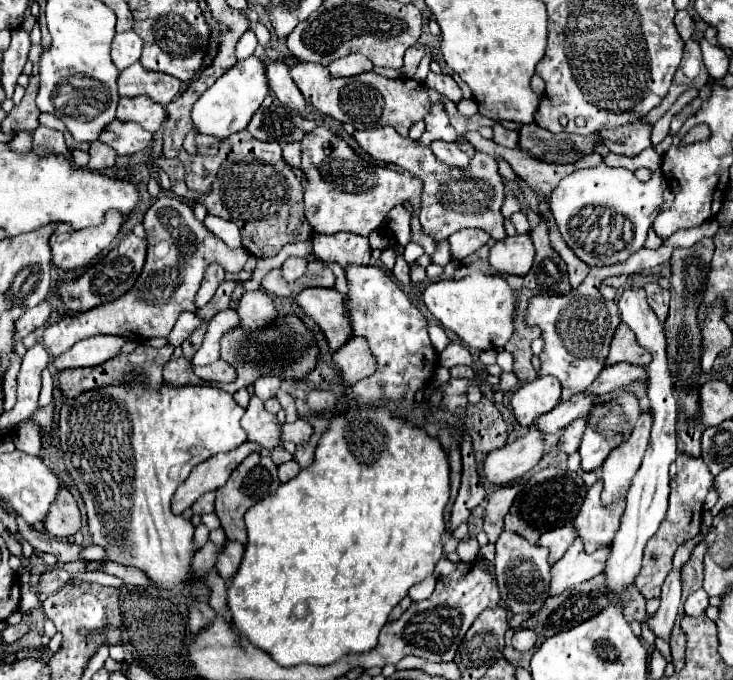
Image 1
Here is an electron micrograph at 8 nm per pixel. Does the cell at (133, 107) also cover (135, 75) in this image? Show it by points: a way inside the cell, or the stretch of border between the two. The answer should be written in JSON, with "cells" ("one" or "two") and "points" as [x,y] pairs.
{"cells":"two","points":[[121,97],[136,97],[146,95],[149,96],[154,102],[162,104],[162,106],[165,107]]}

